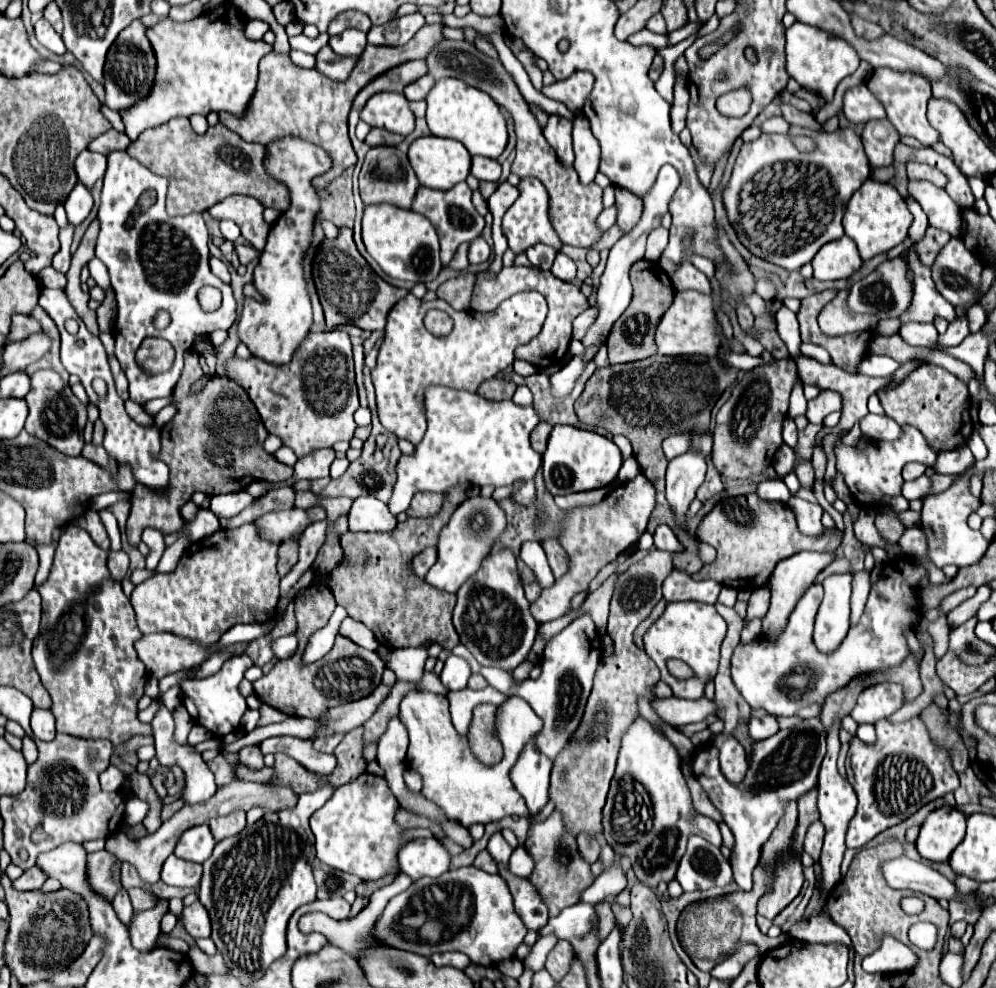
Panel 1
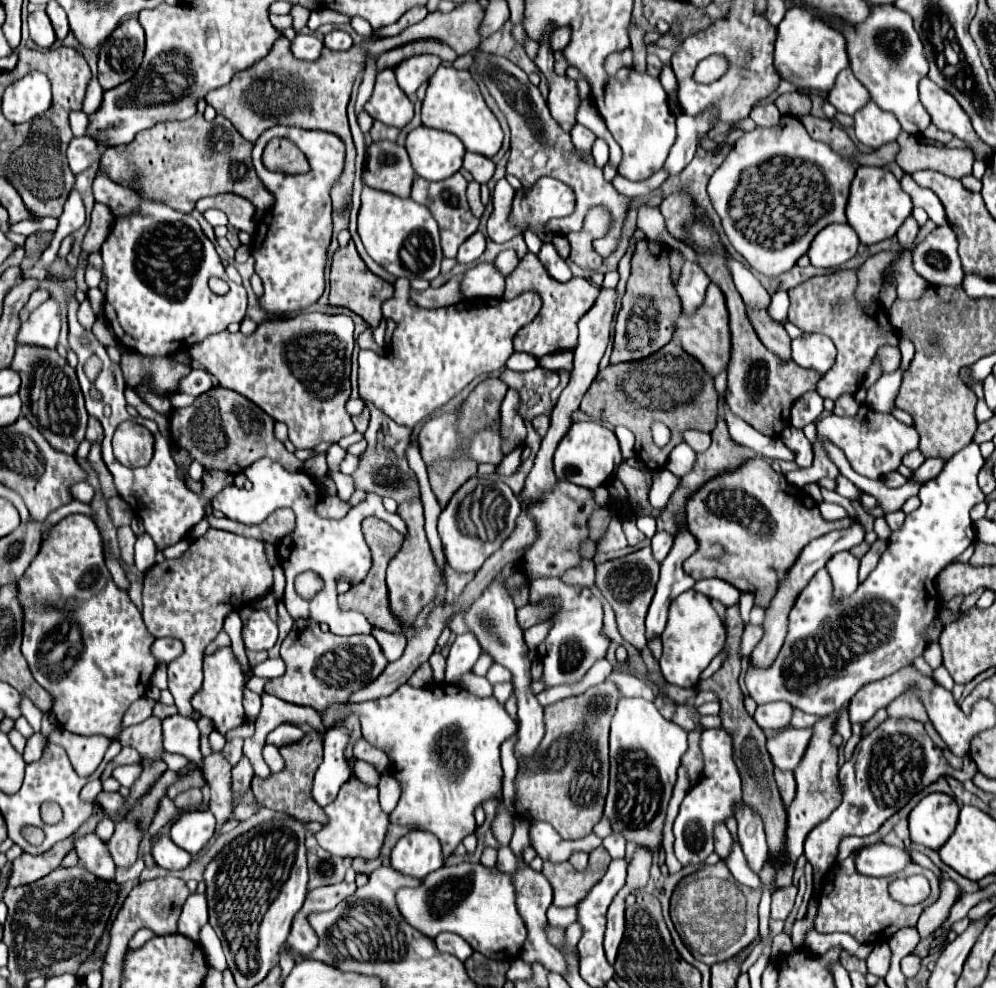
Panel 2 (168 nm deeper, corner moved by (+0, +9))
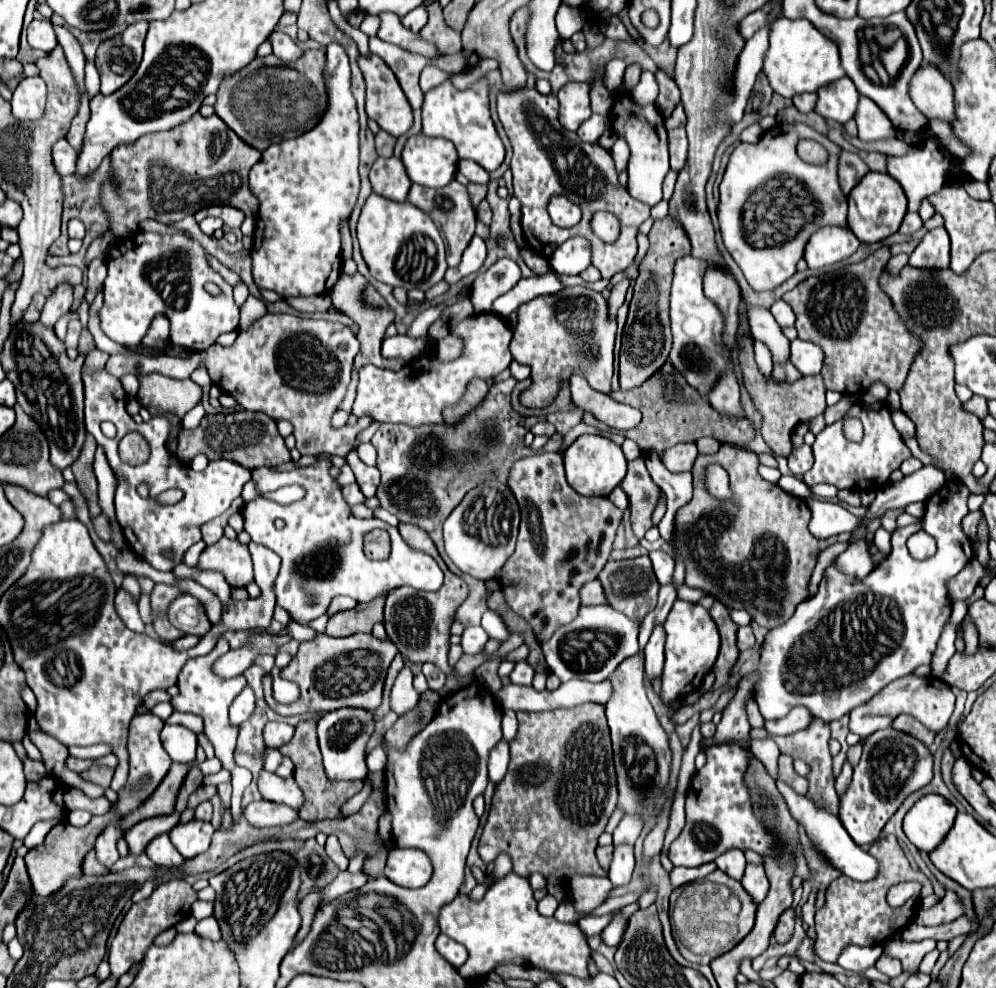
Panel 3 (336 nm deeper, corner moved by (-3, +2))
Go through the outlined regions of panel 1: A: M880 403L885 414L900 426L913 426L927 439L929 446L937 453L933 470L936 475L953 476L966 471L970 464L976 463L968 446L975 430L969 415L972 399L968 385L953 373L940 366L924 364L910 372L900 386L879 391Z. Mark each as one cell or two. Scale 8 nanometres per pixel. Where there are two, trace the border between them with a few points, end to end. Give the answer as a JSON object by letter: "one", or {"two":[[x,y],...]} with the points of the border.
{"A":{"two":[[967,445],[941,451],[938,455]]}}

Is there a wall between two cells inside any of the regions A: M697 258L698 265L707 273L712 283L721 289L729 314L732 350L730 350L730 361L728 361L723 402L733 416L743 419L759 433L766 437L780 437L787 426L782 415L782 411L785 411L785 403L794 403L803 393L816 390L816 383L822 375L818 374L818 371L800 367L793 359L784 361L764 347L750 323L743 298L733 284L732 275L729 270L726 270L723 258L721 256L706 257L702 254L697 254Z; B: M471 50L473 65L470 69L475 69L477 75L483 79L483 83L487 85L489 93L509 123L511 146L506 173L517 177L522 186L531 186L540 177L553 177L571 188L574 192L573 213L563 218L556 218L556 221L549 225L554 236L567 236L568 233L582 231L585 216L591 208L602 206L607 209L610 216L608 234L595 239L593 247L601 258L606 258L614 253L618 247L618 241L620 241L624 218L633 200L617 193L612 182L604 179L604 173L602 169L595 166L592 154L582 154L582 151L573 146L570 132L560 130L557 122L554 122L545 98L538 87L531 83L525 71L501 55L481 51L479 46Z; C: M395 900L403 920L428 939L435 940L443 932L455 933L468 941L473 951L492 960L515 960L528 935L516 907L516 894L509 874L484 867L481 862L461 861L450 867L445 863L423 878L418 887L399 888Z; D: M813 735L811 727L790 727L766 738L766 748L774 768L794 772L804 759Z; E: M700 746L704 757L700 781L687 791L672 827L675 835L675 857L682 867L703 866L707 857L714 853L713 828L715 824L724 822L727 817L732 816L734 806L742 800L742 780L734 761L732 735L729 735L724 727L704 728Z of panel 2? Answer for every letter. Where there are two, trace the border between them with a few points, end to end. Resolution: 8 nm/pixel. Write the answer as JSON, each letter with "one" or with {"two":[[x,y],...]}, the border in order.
{"A":"one","B":"one","C":"one","D":"one","E":"one"}

